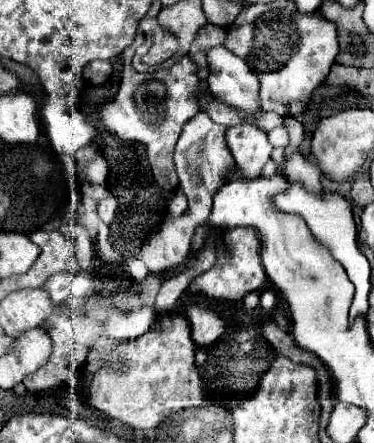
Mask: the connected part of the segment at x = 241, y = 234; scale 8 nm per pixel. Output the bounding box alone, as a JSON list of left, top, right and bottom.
[189,227,265,301]

